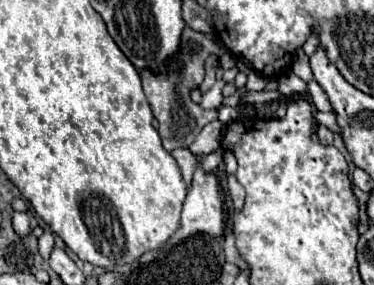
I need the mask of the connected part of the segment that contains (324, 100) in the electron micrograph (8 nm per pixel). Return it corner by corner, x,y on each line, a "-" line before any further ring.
316,81
308,83
308,93
310,93
312,105
316,107
316,111
334,111
330,105
330,99
326,97
326,93
322,91
322,87

